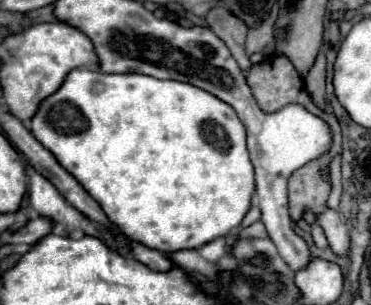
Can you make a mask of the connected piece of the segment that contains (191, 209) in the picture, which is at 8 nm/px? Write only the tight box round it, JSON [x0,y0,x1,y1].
[29,67,255,253]

